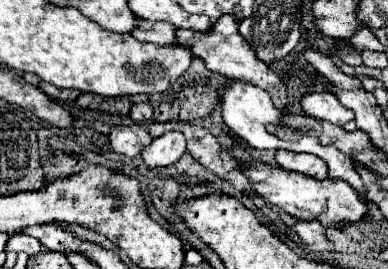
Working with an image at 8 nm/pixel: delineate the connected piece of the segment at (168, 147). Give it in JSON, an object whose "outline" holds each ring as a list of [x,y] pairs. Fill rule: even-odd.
{"outline":[[[179,131],[163,133],[161,137],[153,139],[141,153],[147,167],[167,167],[181,159],[185,153],[185,137]]]}

